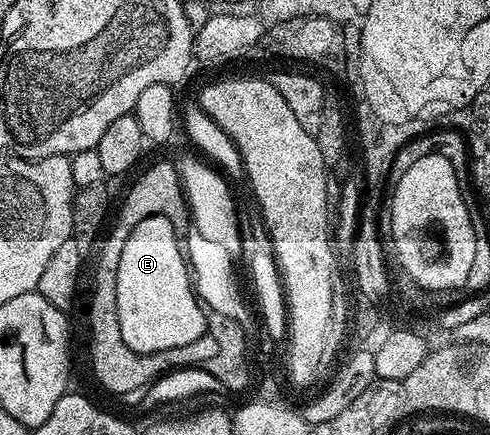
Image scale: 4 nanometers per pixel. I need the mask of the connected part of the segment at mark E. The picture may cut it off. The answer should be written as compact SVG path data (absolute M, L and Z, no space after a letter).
M146 217L132 229L120 258L116 284L120 331L124 342L136 354L160 353L191 344L206 333L205 313L200 302L188 259L178 248L179 232L168 217Z

